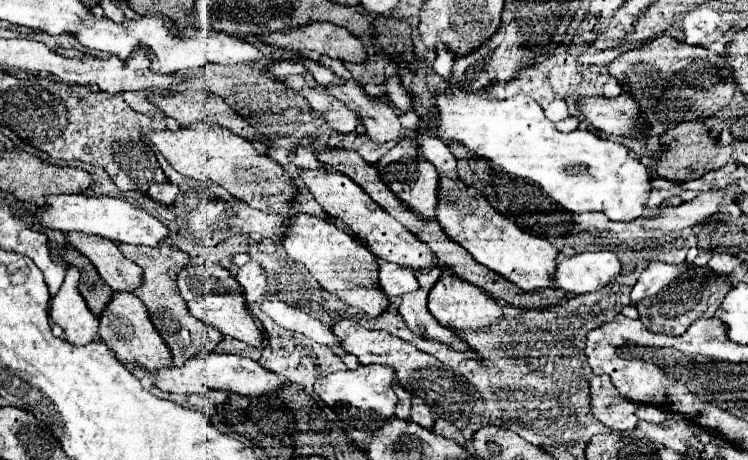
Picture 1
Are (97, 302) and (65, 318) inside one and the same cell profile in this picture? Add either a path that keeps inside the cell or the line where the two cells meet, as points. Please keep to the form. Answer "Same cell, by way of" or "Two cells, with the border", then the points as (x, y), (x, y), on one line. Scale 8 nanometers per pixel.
Two cells, with the border (59, 248), (59, 253), (63, 256), (63, 259), (66, 259), (80, 271), (79, 291), (85, 298), (91, 313), (99, 318)

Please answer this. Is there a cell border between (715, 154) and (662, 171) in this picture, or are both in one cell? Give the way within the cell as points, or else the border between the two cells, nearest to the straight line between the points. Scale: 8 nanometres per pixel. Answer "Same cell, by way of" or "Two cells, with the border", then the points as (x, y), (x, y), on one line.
Same cell, by way of (688, 159)

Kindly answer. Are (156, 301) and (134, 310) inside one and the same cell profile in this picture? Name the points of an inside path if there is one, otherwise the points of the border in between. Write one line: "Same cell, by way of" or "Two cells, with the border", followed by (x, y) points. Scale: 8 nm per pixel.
Two cells, with the border (134, 293), (147, 306), (147, 311), (151, 316), (153, 325), (161, 334), (169, 349), (171, 349), (173, 366)

